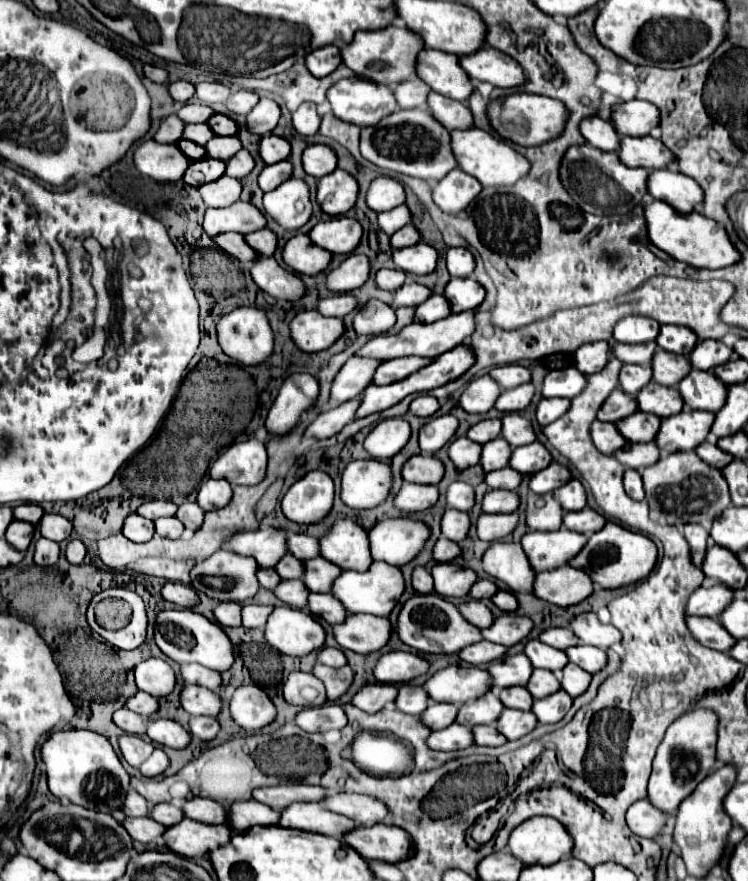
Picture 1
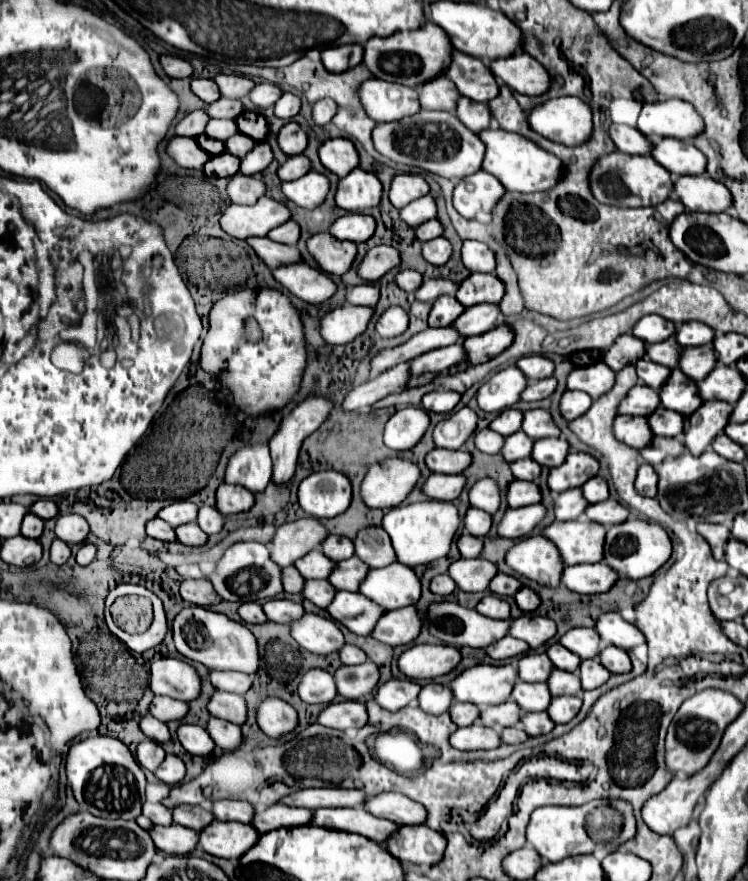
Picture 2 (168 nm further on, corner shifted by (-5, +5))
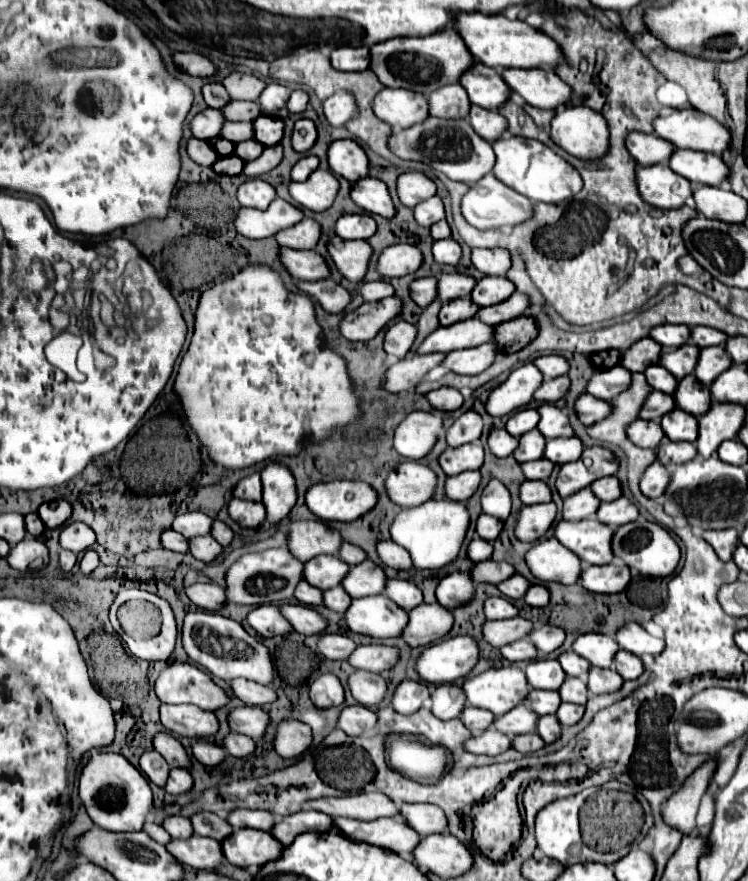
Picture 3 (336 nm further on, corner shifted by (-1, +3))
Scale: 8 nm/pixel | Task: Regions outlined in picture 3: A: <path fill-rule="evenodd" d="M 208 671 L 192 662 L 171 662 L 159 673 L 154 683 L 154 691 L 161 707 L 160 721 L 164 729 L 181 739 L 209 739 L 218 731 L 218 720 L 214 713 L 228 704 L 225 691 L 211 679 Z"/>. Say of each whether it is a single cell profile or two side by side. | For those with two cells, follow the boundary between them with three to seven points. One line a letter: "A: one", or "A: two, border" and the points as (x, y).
A: two, border (161, 703), (193, 704), (213, 712)

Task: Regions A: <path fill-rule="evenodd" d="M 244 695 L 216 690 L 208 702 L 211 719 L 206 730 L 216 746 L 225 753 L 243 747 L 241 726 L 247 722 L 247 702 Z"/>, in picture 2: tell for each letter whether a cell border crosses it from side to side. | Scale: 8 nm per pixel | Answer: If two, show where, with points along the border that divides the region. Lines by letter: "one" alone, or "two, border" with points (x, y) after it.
A: two, border (211, 717), (221, 717), (236, 723), (240, 727)

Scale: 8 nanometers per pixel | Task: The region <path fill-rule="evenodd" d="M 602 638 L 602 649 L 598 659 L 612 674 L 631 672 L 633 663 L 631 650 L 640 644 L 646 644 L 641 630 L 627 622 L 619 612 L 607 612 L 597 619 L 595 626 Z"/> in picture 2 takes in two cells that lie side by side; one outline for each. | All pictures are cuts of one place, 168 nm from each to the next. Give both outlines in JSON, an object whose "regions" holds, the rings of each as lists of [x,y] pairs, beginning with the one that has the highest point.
{"regions":[[[[607,612],[597,619],[595,626],[601,635],[602,645],[613,645],[631,652],[632,648],[646,644],[646,638],[641,630],[631,622],[627,622],[619,612]]],[[[603,646],[598,659],[612,674],[625,674],[631,672],[633,663],[630,659],[631,652],[617,648],[617,646]]]]}

